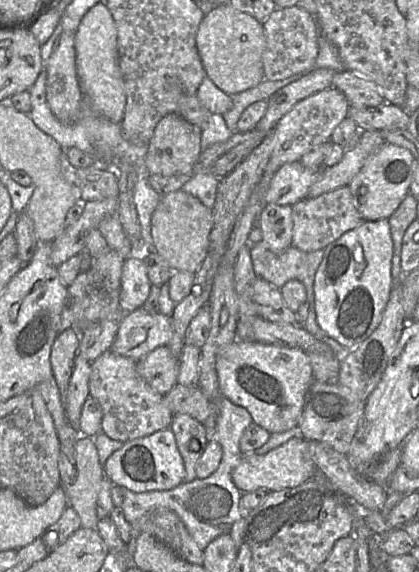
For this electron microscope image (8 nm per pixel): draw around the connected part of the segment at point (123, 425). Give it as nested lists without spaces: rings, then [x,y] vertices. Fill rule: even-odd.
[[[107,350],[91,362],[89,395],[101,406],[100,431],[123,443],[168,428],[172,412],[165,395],[154,390],[137,372],[137,361]]]

